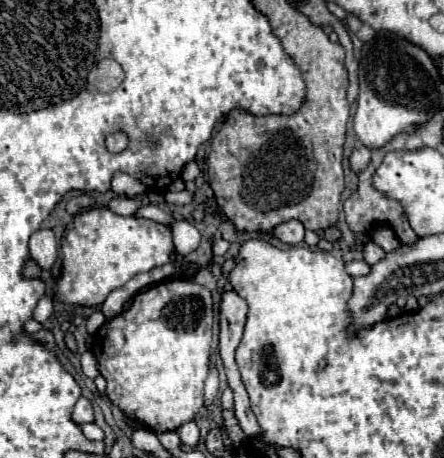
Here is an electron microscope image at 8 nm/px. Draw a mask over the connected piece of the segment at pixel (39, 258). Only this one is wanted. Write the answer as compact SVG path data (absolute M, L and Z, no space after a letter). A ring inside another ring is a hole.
M38 230L32 234L30 256L40 268L44 268L44 270L52 268L56 256L58 256L58 246L56 246L56 238L54 238L52 230Z

